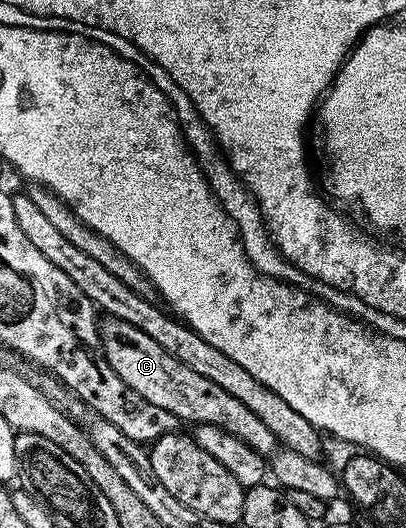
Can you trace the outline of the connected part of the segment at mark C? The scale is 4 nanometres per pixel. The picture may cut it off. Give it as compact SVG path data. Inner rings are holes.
M104 316L99 321L99 338L103 344L103 354L117 371L117 379L125 383L125 387L133 387L141 399L153 407L161 407L161 411L169 411L169 415L179 418L180 422L191 421L192 426L196 425L216 425L229 435L237 435L253 451L264 455L271 455L276 452L277 440L273 431L245 407L245 403L233 399L229 391L224 391L222 387L217 387L217 383L212 383L210 379L205 379L205 375L197 375L197 371L192 371L190 367L185 367L161 343L154 339L149 339L145 331L140 331L138 327L133 327L133 323L125 323L116 317Z

